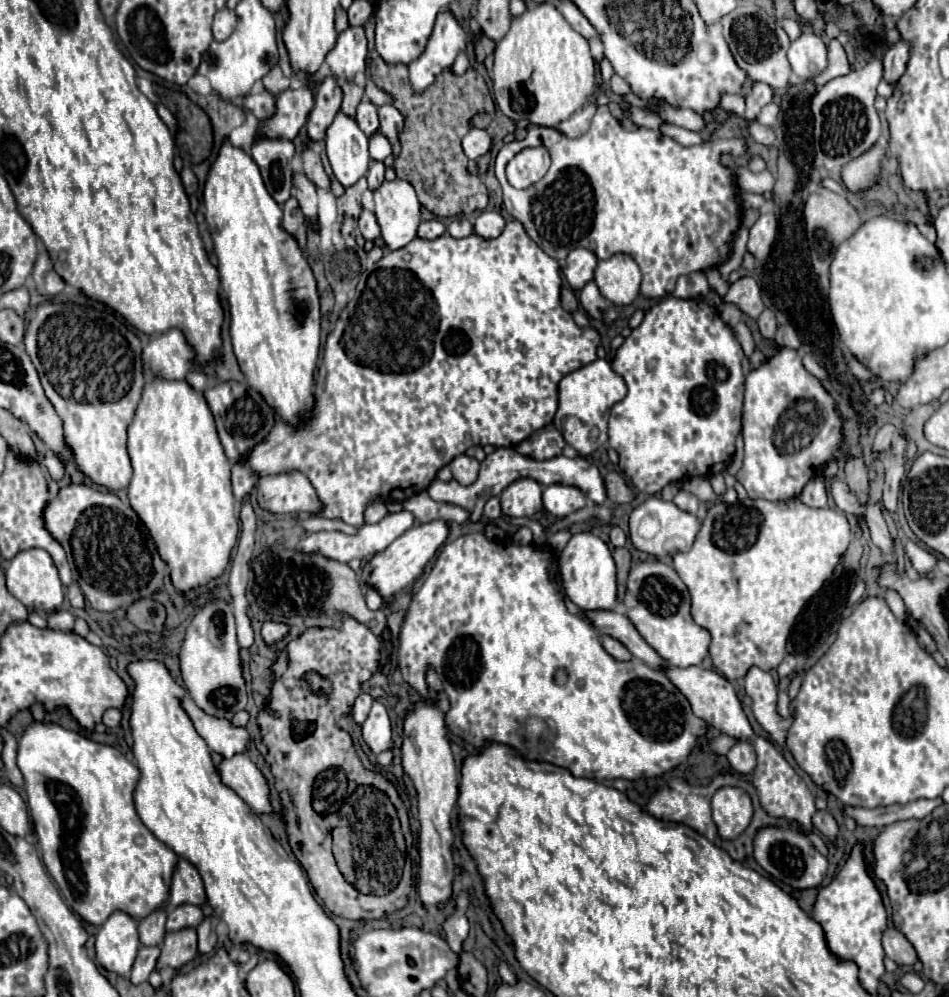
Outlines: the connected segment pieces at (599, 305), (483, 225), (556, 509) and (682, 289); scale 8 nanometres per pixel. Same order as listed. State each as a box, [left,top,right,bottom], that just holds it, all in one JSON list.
[[579,280,607,320],[475,212,505,238],[543,484,585,516],[673,272,711,300]]

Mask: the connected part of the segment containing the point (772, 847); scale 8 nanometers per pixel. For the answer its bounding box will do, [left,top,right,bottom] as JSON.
[753,826,827,890]

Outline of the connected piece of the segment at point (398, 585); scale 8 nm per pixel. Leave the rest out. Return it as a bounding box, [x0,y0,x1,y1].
[363,520,451,598]

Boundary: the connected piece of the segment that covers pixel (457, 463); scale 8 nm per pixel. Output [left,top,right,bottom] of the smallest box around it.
[449,456,479,484]

